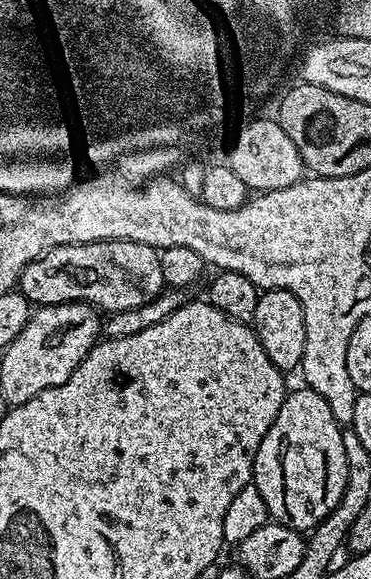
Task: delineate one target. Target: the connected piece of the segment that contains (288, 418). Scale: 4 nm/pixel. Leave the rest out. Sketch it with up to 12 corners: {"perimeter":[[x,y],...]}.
{"perimeter":[[288,390],[253,461],[274,522],[310,532],[347,491],[344,428]]}

